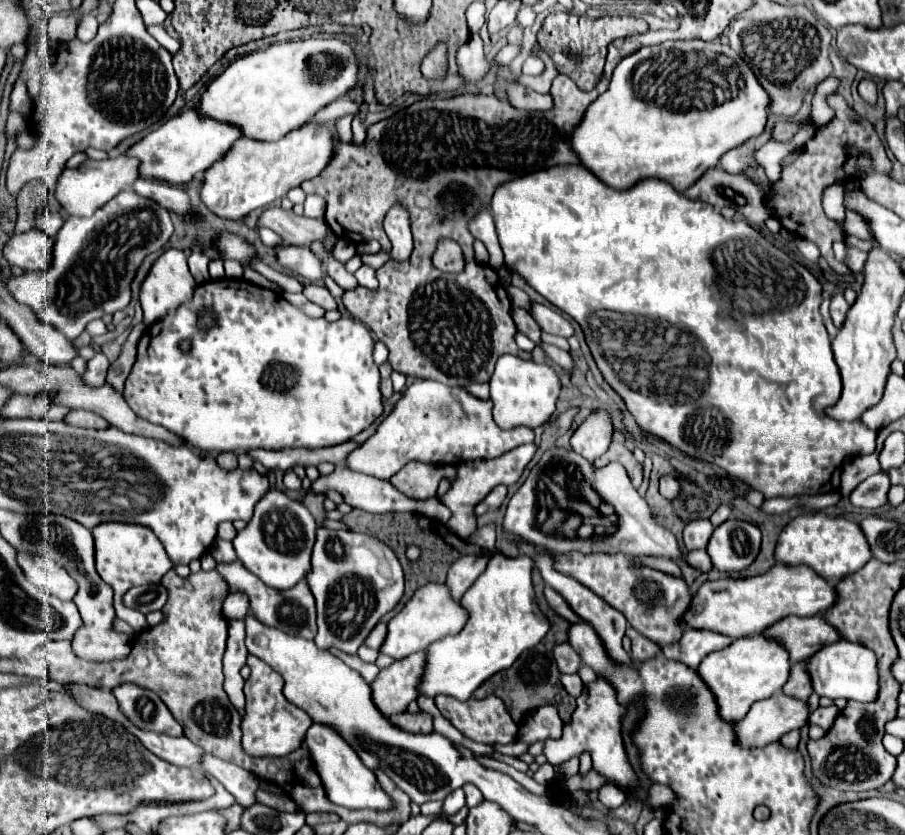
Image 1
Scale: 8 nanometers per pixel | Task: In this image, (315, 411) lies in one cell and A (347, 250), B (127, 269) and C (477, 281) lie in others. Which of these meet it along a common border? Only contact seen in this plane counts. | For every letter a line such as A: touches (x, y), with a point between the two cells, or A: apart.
A: apart
B: apart
C: touches (365, 325)

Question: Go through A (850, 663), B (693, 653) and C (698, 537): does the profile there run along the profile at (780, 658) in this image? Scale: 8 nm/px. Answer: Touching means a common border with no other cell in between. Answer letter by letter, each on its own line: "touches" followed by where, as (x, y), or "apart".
A: apart
B: touches (713, 651)
C: apart

